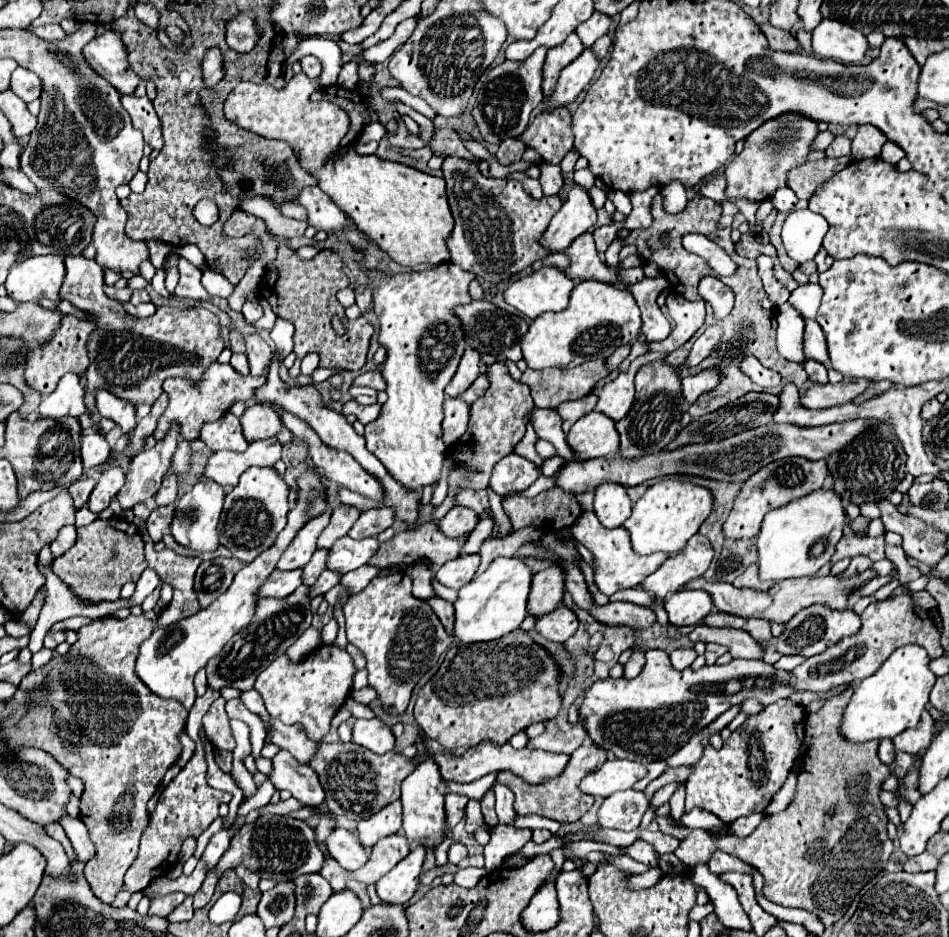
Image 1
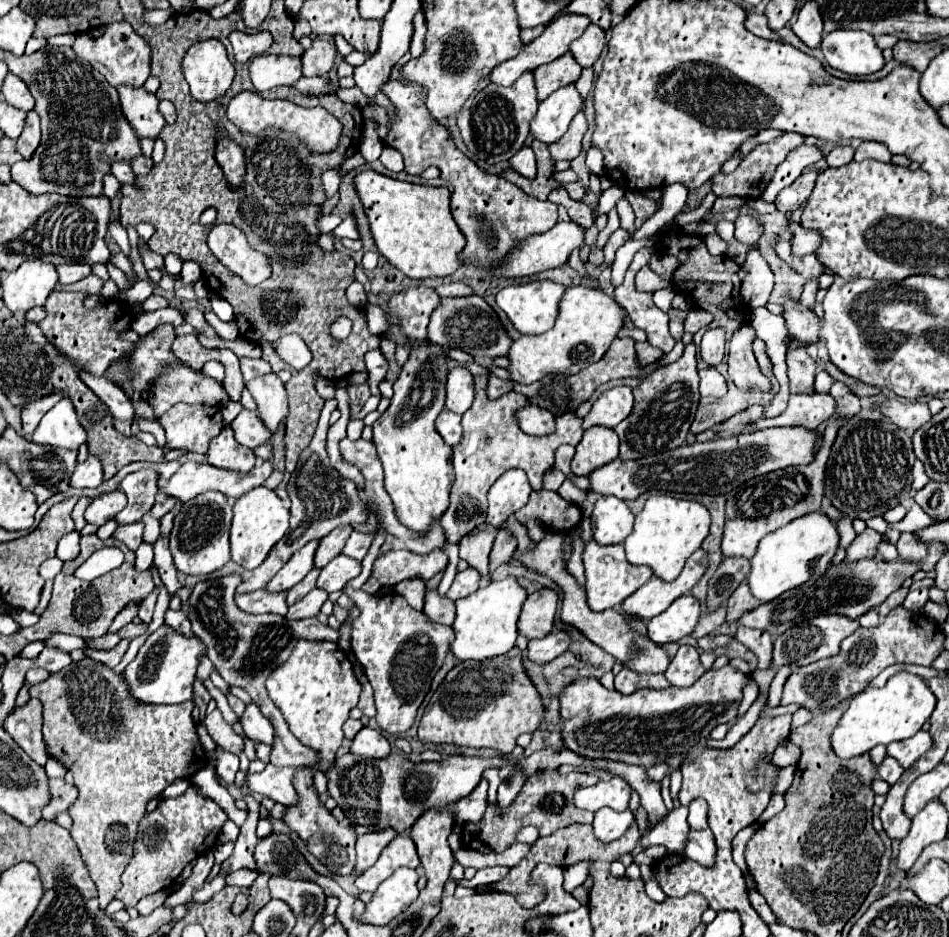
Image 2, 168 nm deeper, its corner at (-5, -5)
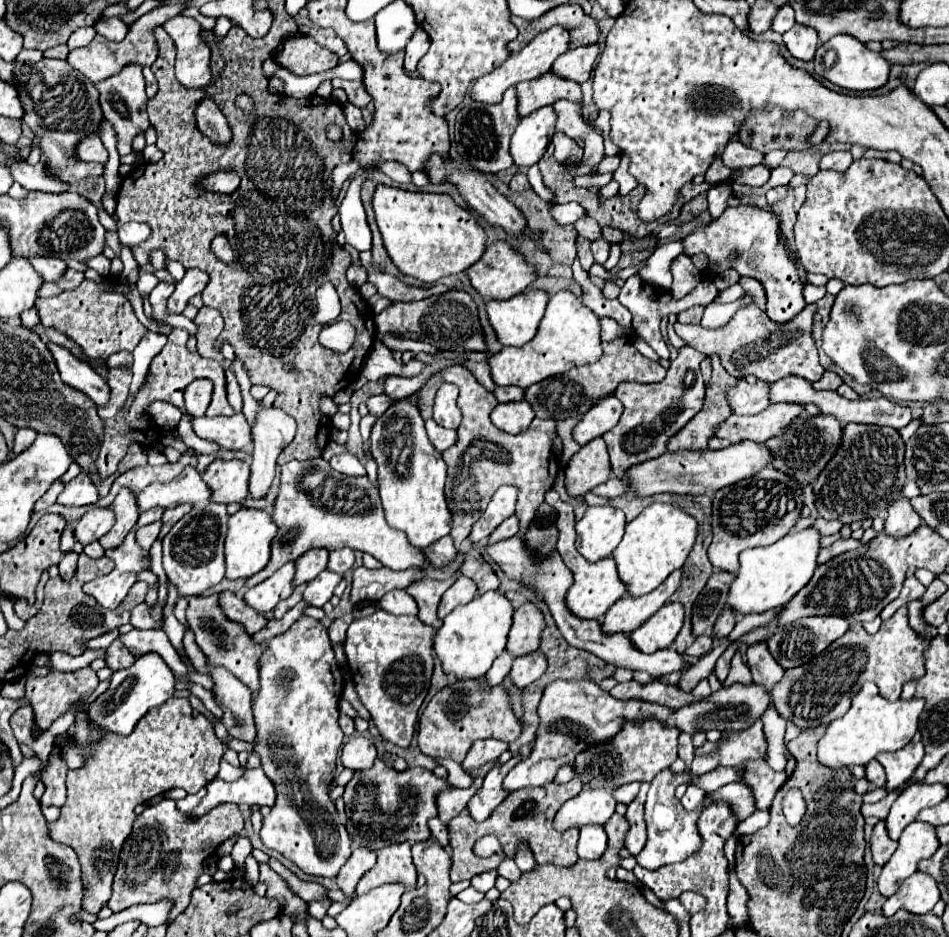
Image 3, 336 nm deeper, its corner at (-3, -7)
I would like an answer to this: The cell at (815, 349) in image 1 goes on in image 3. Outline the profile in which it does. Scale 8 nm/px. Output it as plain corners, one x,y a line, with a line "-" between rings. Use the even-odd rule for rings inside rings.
736,206
736,208
726,208
724,214
718,220
712,220
708,226
698,228
696,232
688,234
682,238
686,254
705,254
709,260
710,268
715,272
724,272
726,268
738,270
740,276
752,276
758,278
768,296
768,316
778,322
790,322
794,316
798,316
806,302
802,296
802,280
798,276
798,270
788,258
788,252
778,240
778,230
780,222
778,216
772,210
762,210
754,206
-
738,252
740,258
730,264
730,254

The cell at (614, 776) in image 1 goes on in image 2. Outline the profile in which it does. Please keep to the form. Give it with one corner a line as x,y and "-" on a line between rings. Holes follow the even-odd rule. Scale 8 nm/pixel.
614,776
612,780
608,782
596,782
594,786
588,786
588,788
580,788
576,790
574,794
574,804
576,808
580,810
590,810
590,812
596,812
604,806
616,810
616,812
622,812
628,808
628,800
630,800
630,786
624,778
620,776

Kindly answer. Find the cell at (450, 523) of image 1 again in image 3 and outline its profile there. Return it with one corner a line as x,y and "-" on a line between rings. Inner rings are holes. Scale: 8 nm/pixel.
466,552
466,560
462,562
460,572
464,576
470,576
476,582
478,594
484,594
488,590
496,590
500,584
494,570
488,566
488,562
478,552

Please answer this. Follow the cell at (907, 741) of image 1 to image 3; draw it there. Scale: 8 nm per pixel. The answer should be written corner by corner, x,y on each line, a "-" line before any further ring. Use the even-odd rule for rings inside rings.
910,742
896,752
878,754
876,760
884,766
886,778
888,778
886,788
896,790
898,786
902,786
912,776
912,772
922,762
922,758
924,758
922,742

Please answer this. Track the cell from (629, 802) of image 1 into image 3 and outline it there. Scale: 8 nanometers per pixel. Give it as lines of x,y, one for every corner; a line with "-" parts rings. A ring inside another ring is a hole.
582,826
578,840
578,856
584,860
596,860
604,854
608,844
604,826

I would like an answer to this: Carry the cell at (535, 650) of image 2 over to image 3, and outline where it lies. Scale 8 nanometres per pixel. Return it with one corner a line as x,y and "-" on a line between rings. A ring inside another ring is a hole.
526,654
522,658
516,658
510,670
510,678
518,688
526,688
534,680
538,680
546,670
546,656
544,654

